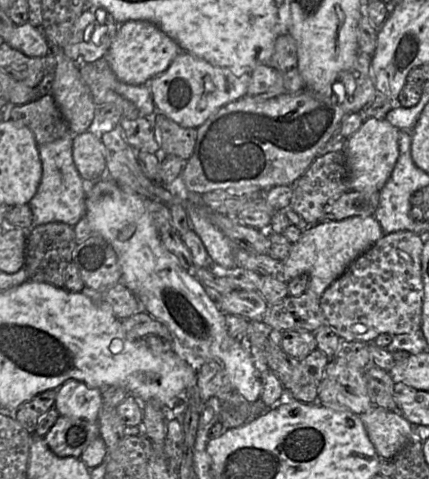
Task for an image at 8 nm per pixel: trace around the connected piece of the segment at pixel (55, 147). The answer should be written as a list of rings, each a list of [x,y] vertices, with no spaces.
[[[66,134],[53,142],[39,145],[42,177],[35,196],[28,203],[33,215],[32,227],[51,222],[62,222],[73,227],[85,216],[88,183],[80,176],[73,161],[73,136]]]

